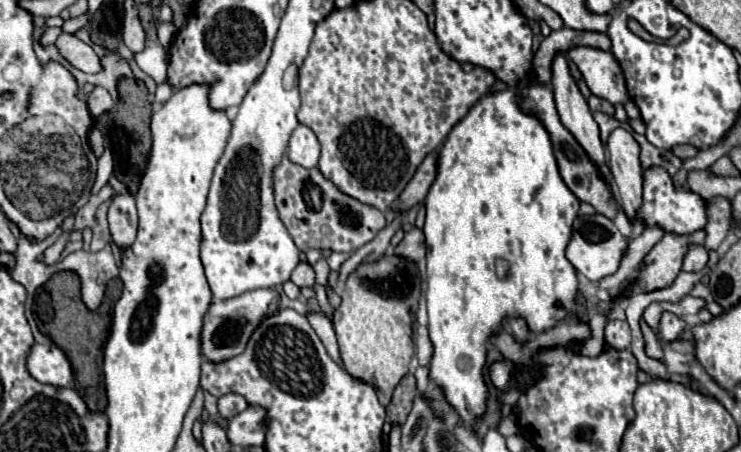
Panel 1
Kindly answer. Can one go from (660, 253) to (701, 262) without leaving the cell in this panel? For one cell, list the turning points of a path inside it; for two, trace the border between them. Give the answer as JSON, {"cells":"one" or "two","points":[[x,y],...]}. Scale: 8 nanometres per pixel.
{"cells":"two","points":[[682,271],[683,256],[685,256],[686,254],[687,246],[689,246],[689,244],[703,245]]}

